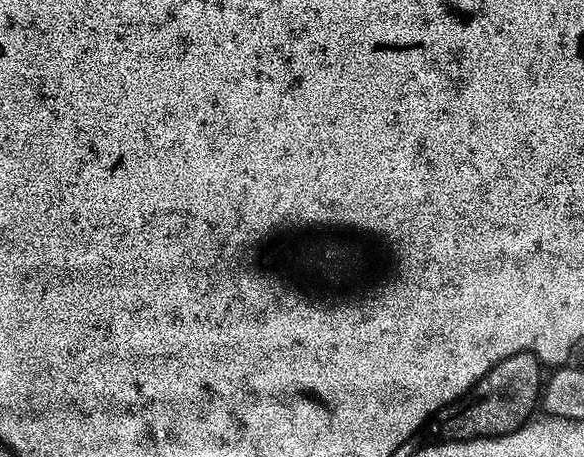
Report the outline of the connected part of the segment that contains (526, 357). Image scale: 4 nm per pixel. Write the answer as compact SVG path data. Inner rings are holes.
M520 352L499 361L474 388L444 404L435 414L437 432L442 441L481 440L484 436L502 436L519 430L534 415L533 407L543 396L543 365L532 352Z

